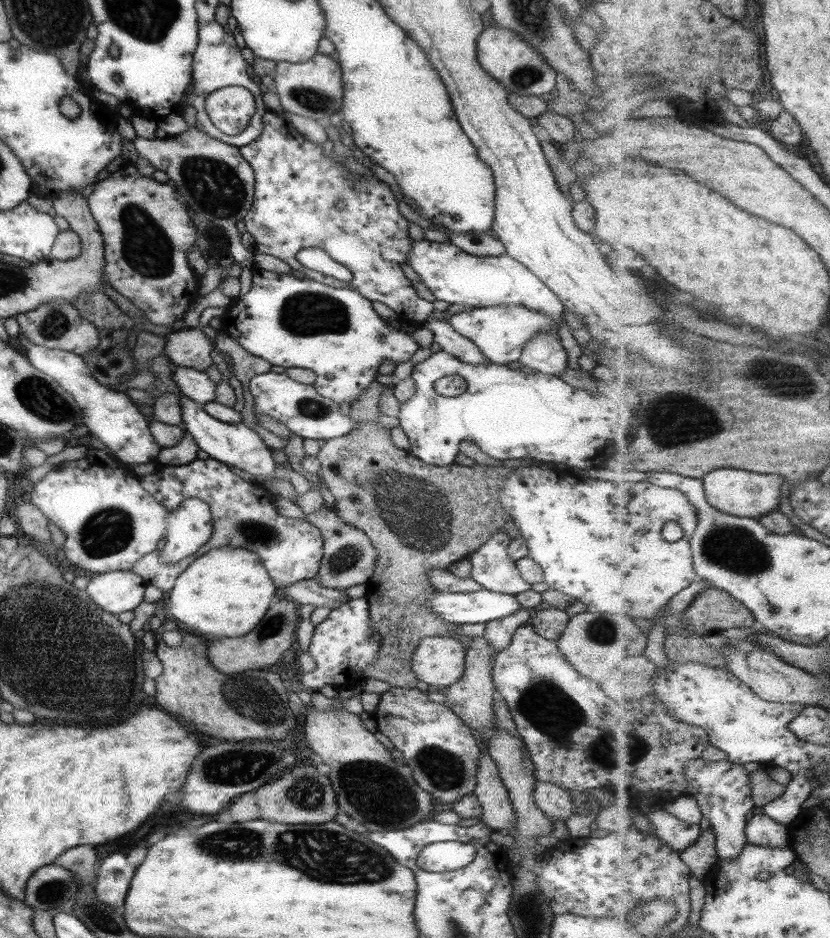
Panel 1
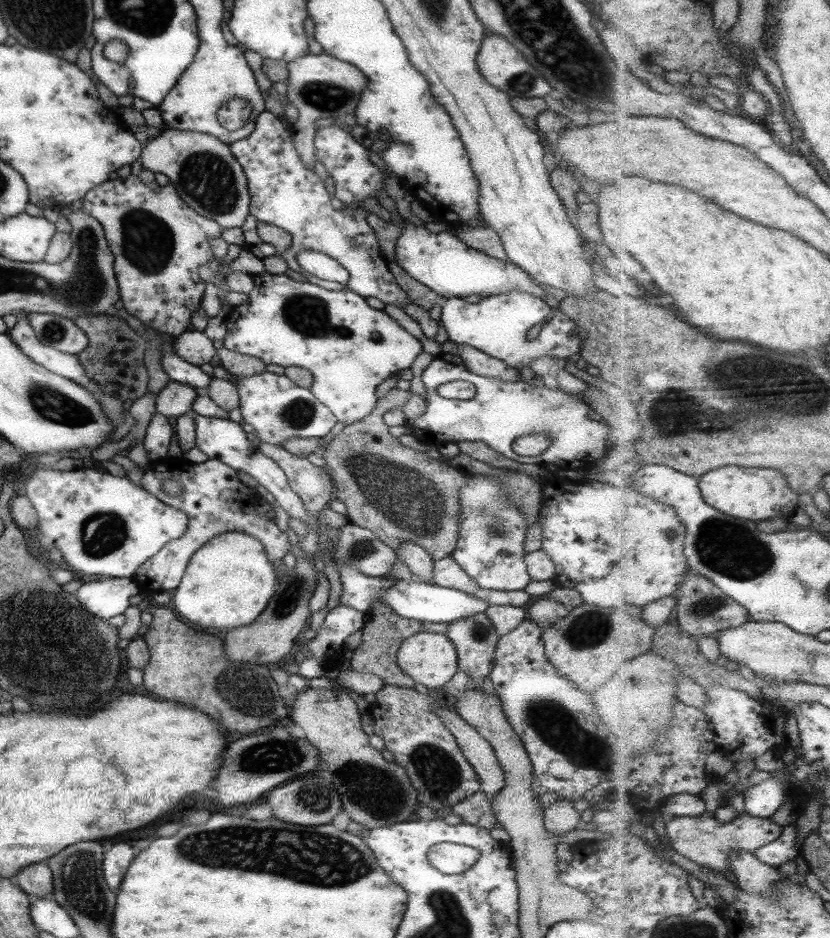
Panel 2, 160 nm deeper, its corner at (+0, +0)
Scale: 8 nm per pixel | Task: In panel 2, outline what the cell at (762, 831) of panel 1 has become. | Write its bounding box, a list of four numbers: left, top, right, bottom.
[666,811,784,873]

